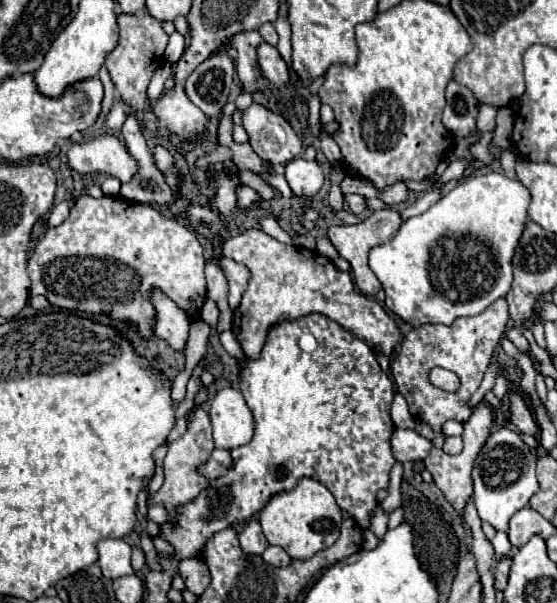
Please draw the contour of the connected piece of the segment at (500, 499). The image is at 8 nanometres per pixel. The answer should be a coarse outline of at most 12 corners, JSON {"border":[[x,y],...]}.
{"border":[[497,428],[473,464],[483,522],[507,532],[539,490],[537,454]]}

